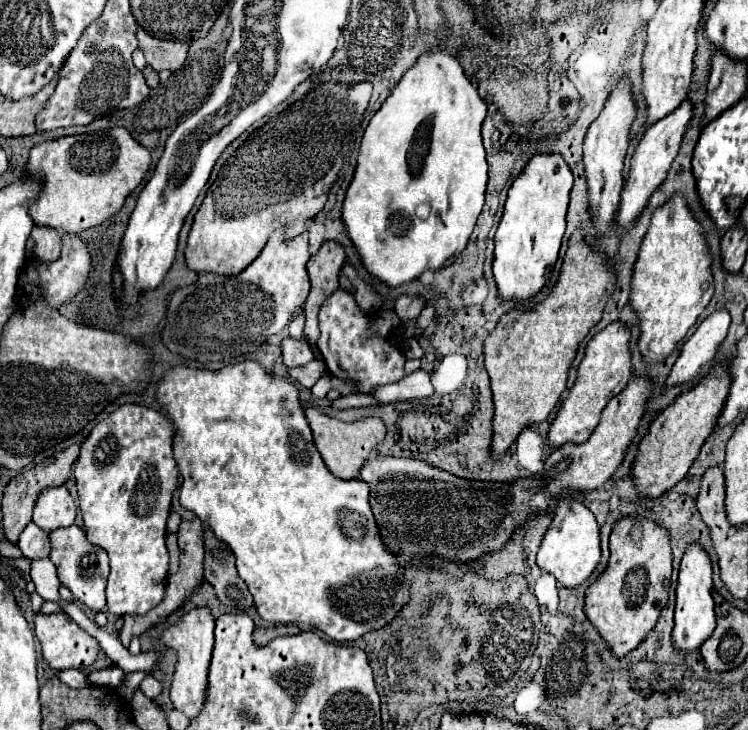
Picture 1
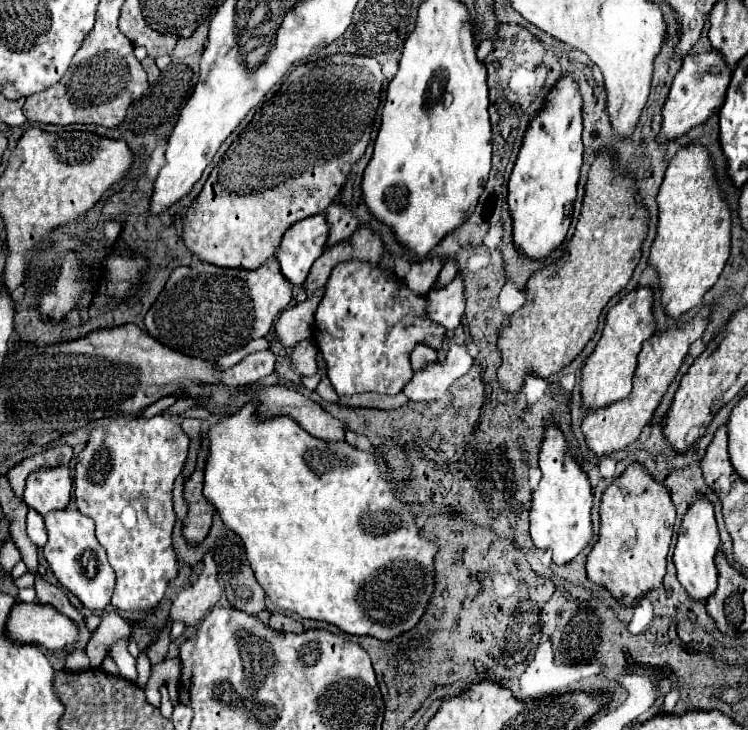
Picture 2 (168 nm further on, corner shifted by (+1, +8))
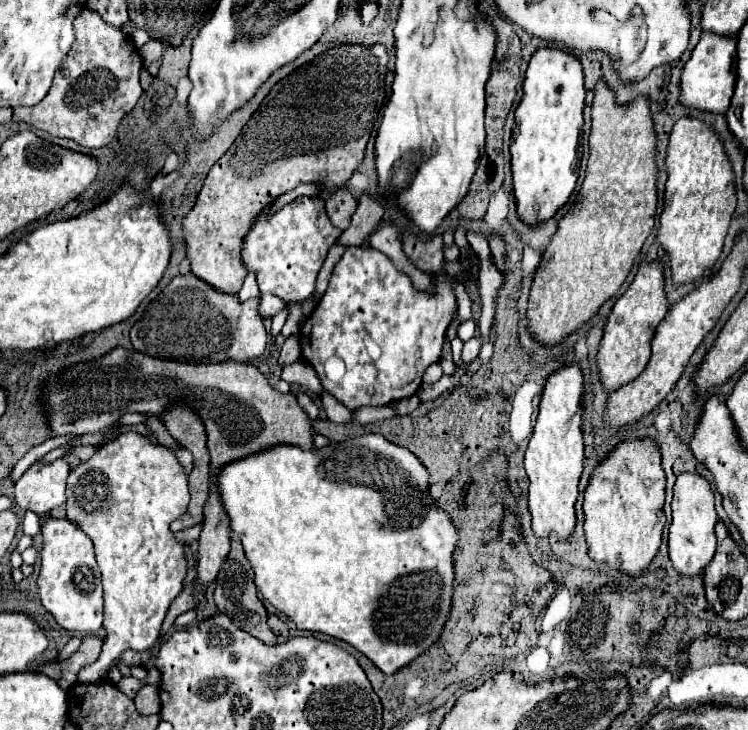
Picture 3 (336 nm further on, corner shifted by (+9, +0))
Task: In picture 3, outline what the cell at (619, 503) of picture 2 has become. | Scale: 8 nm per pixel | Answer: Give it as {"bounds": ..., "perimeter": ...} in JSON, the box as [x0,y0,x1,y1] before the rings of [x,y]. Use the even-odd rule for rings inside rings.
{"bounds":[585,440,665,578],"perimeter":[[[629,440],[619,444],[595,470],[585,490],[585,538],[589,556],[597,564],[607,564],[613,570],[625,572],[631,578],[639,578],[649,570],[655,554],[661,546],[661,532],[665,526],[665,472],[659,460],[659,448],[651,440]]]}

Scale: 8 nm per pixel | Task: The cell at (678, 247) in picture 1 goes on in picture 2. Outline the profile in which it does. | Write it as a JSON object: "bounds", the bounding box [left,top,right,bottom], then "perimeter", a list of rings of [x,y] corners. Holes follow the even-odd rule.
{"bounds":[649,144,731,320],"perimeter":[[[689,144],[677,150],[669,160],[657,204],[659,226],[649,264],[661,276],[661,304],[665,312],[679,320],[687,310],[699,306],[703,294],[717,282],[731,246],[731,208],[721,194],[707,148]]]}

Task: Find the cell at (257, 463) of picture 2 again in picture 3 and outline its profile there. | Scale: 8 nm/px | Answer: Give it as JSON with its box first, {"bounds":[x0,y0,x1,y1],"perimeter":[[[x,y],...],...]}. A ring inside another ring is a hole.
{"bounds":[217,434,457,674],"perimeter":[[[367,434],[355,440],[331,442],[329,446],[313,448],[309,452],[291,444],[269,446],[261,452],[255,452],[253,456],[247,456],[243,460],[233,460],[221,466],[217,474],[217,488],[219,488],[221,504],[231,520],[231,530],[239,536],[245,556],[253,566],[255,586],[259,596],[271,602],[289,620],[293,620],[299,630],[321,632],[321,634],[339,638],[351,644],[355,650],[359,650],[367,658],[371,658],[381,672],[393,674],[405,664],[409,664],[413,658],[417,658],[421,652],[425,652],[439,638],[439,632],[447,620],[447,612],[451,606],[451,592],[453,592],[451,554],[457,544],[457,532],[453,528],[449,514],[439,510],[437,504],[431,500],[427,490],[427,480],[429,480],[429,474],[427,470],[423,470],[423,464],[419,464],[413,452],[389,442],[383,434]]]}

